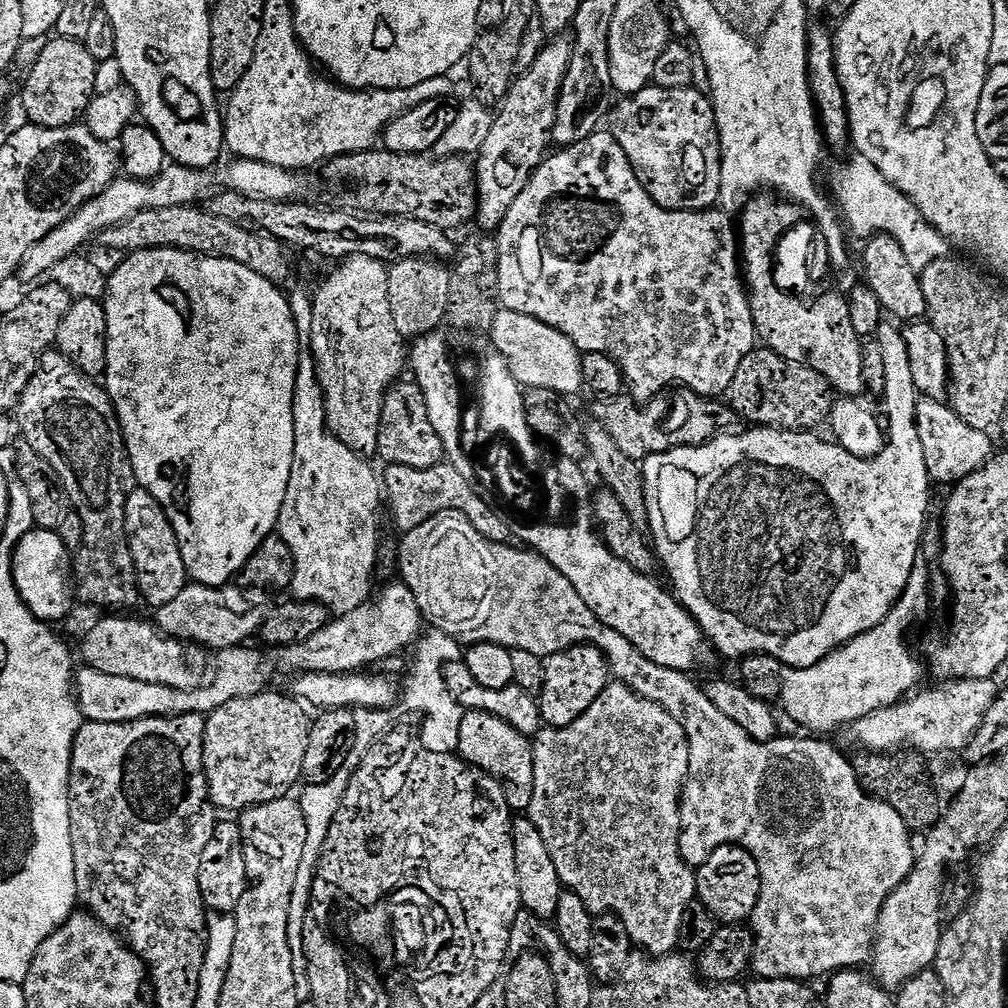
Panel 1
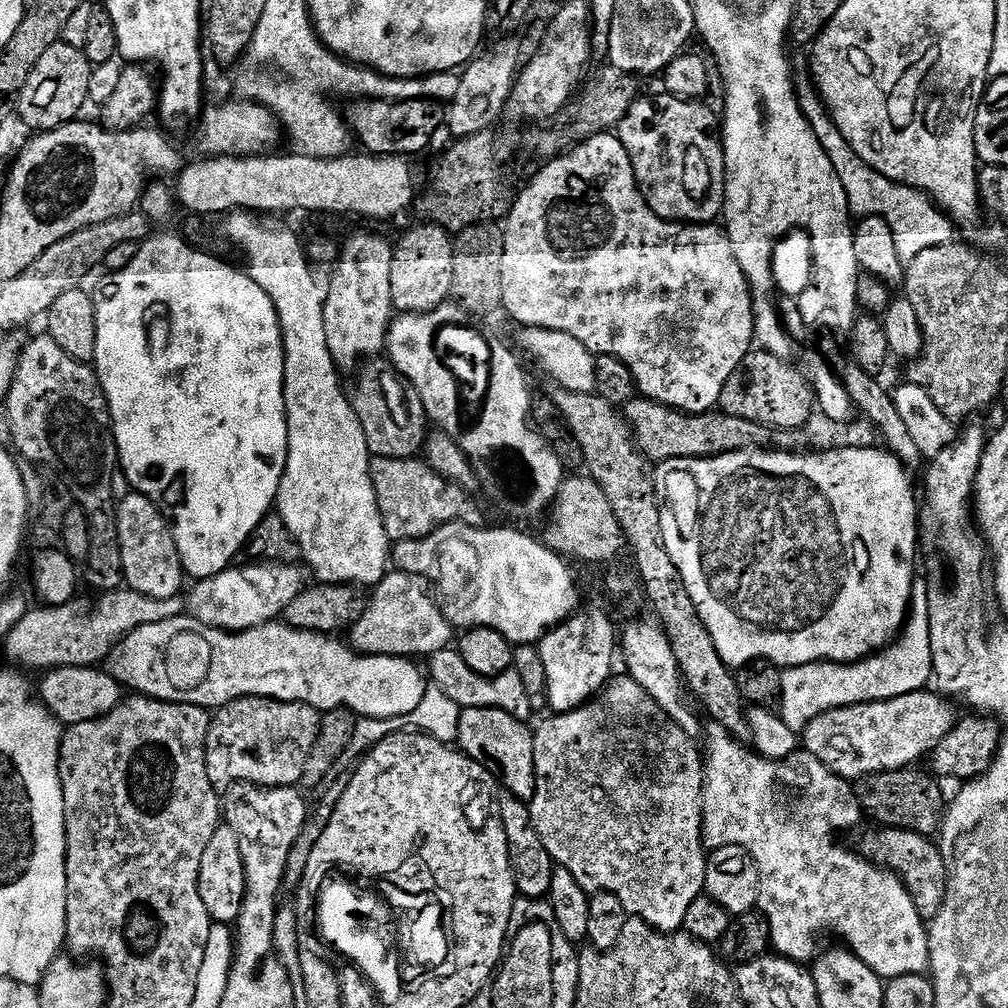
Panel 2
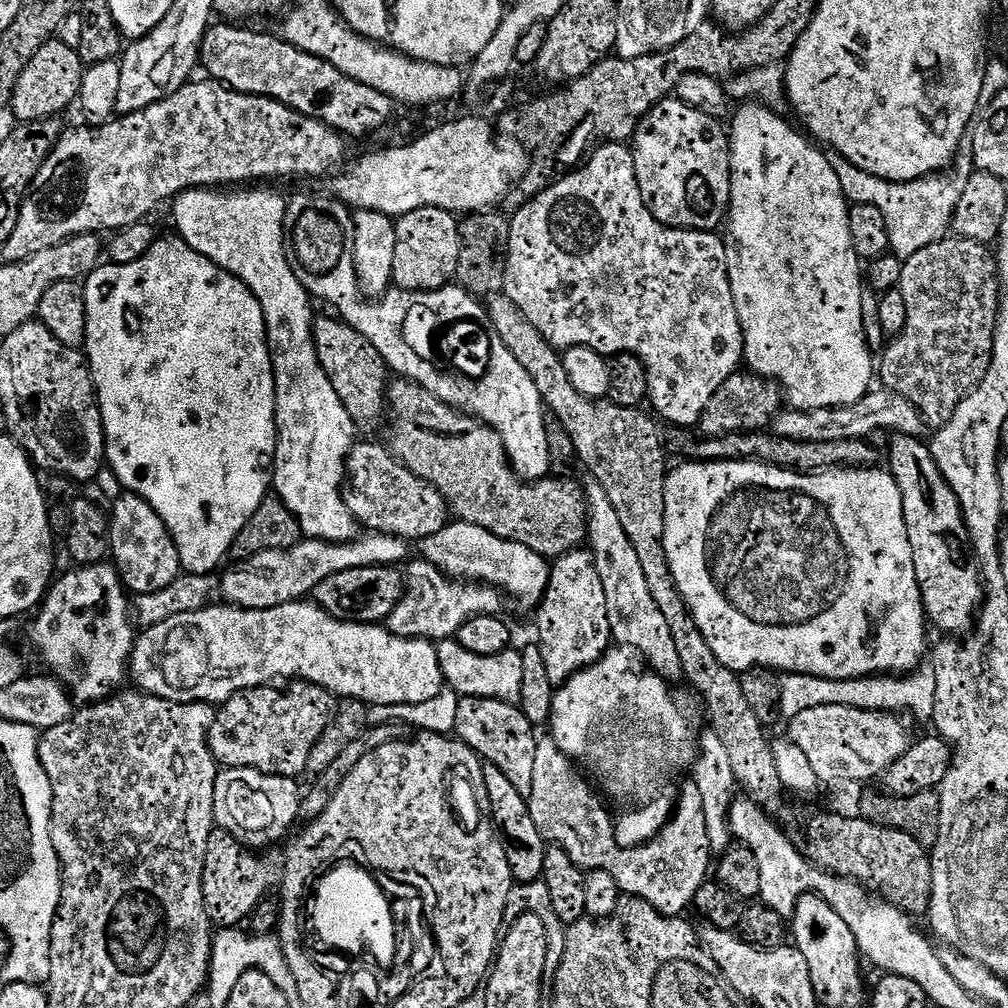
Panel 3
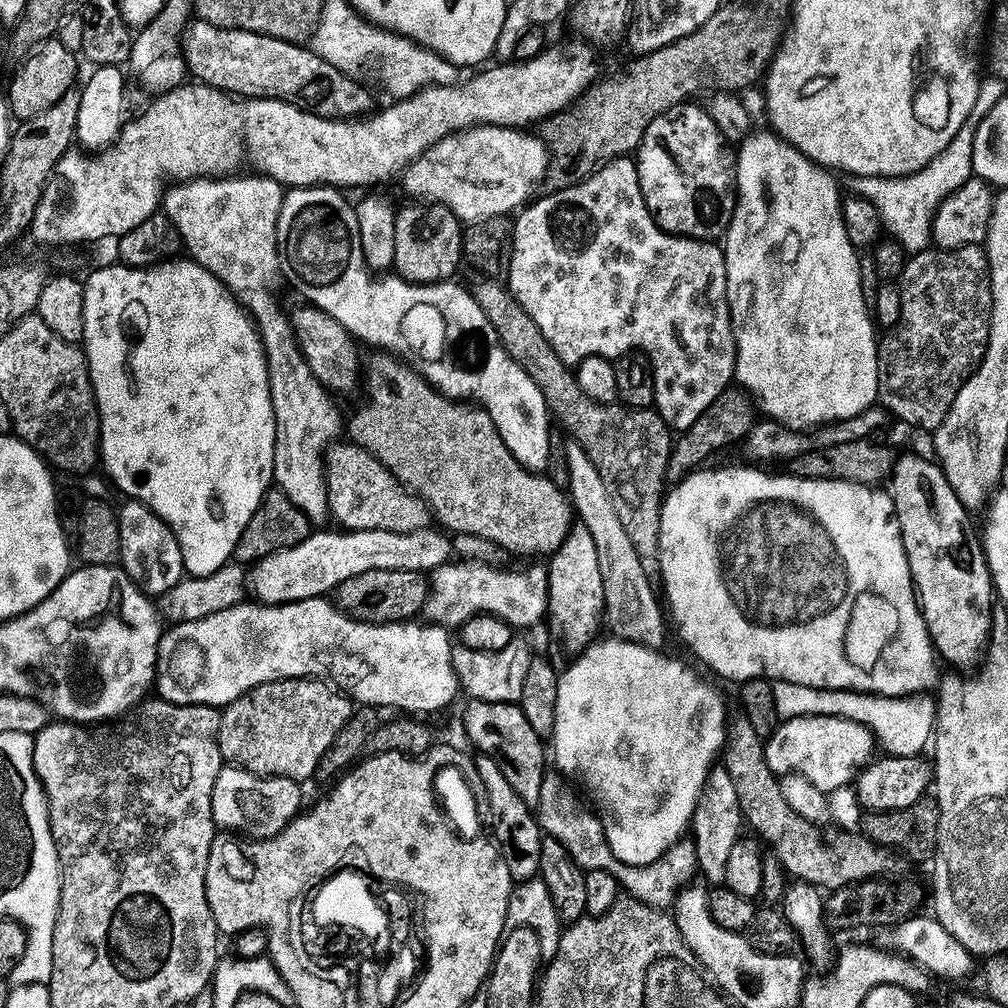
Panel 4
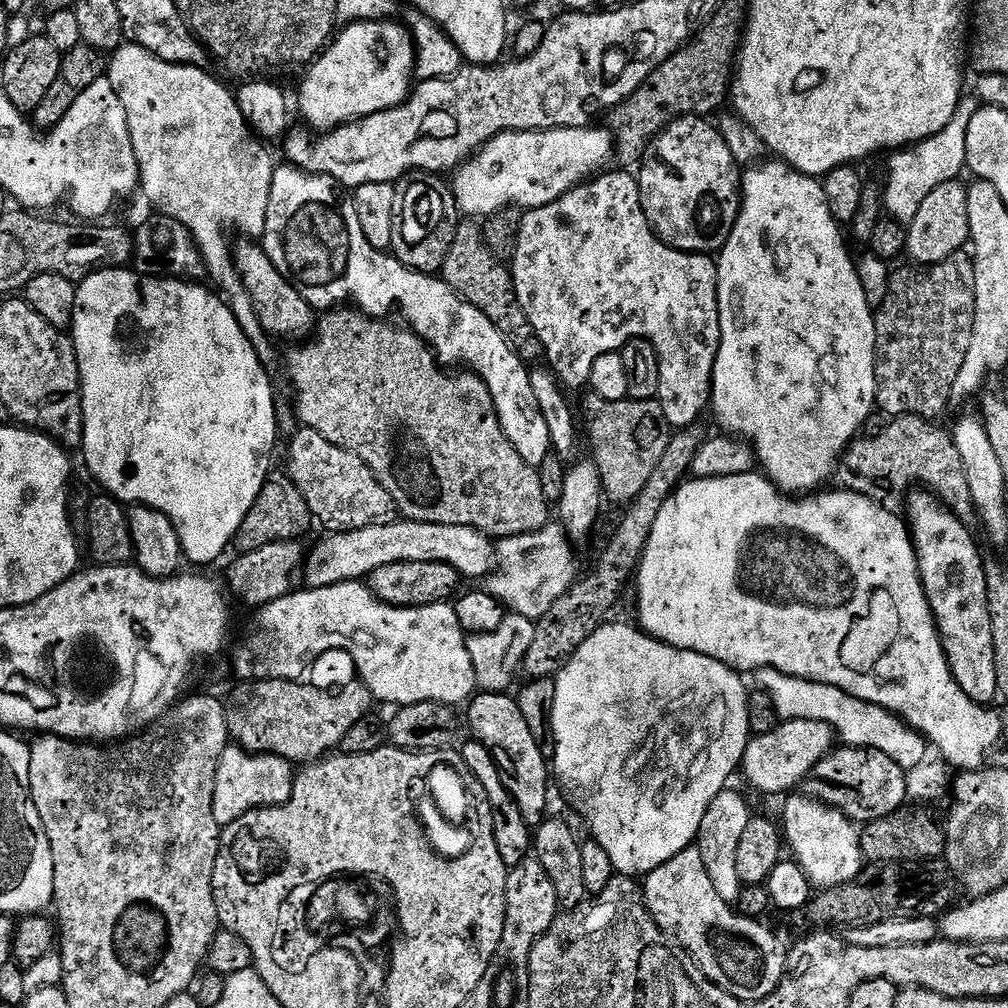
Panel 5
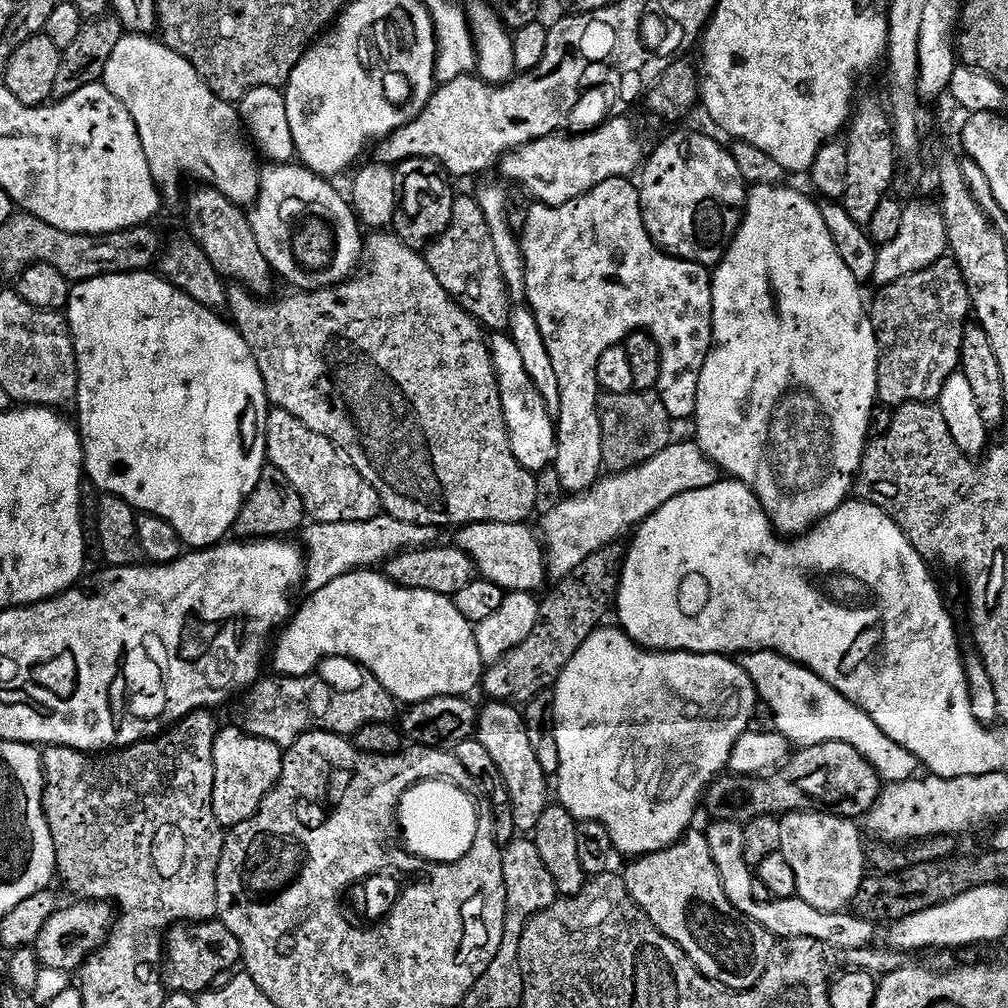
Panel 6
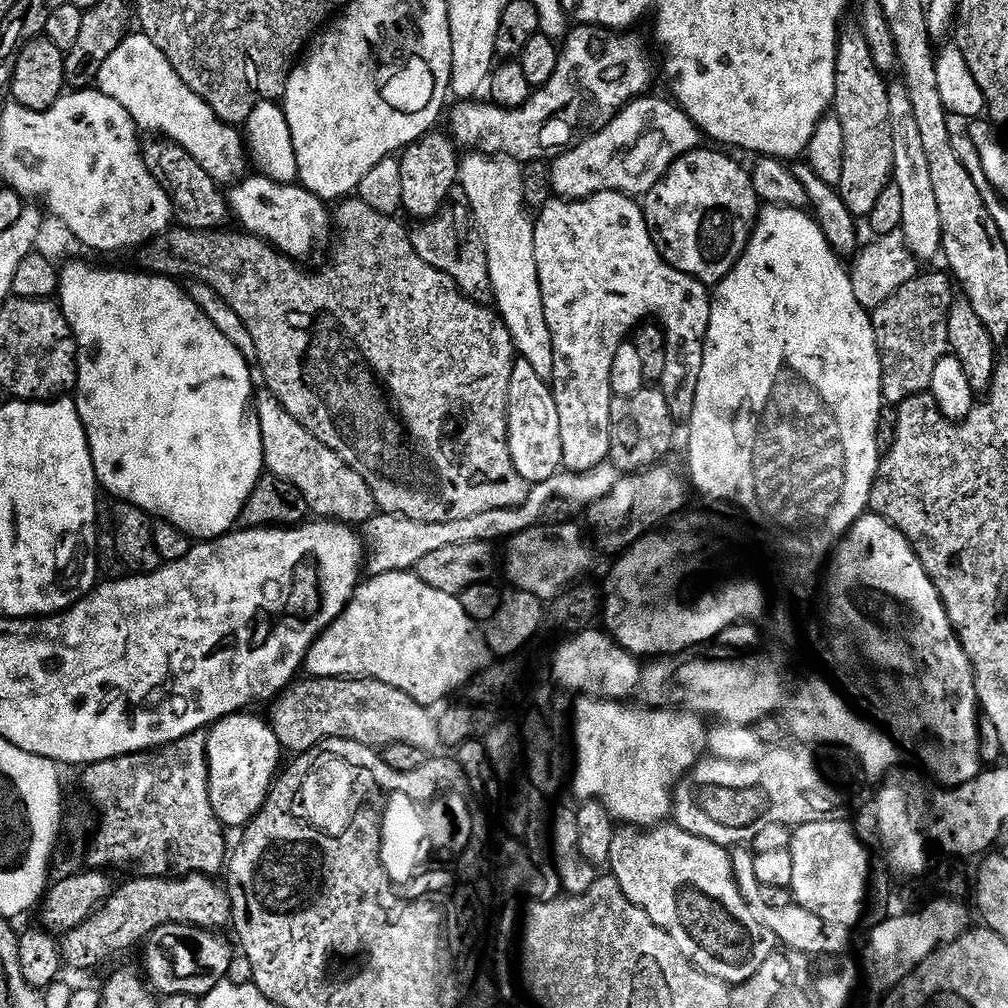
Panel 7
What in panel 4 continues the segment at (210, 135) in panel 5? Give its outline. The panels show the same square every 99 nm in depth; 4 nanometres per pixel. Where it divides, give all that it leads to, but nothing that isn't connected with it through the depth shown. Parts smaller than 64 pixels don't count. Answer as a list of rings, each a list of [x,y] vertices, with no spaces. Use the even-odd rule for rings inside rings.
[[[255,174],[256,176],[240,176],[237,180],[228,180],[232,178],[197,178],[187,182],[177,183],[176,188],[167,189],[166,195],[162,200],[163,215],[168,216],[172,226],[177,228],[180,235],[183,247],[186,249],[187,255],[196,263],[201,264],[210,274],[214,274],[214,278],[218,278],[228,288],[228,291],[240,302],[241,305],[250,313],[252,320],[256,325],[256,330],[260,334],[260,340],[264,344],[264,353],[268,359],[268,377],[270,378],[270,394],[272,395],[272,405],[274,406],[274,418],[276,419],[276,449],[274,450],[274,470],[276,471],[274,477],[274,484],[279,491],[284,492],[290,498],[290,502],[294,502],[294,506],[298,506],[298,510],[302,510],[308,515],[308,519],[312,521],[313,525],[320,526],[325,519],[329,519],[330,513],[328,510],[328,484],[324,481],[324,459],[326,447],[331,445],[337,439],[336,431],[341,431],[342,420],[340,424],[340,416],[335,412],[328,396],[329,393],[324,385],[318,382],[318,378],[310,370],[310,366],[306,362],[306,358],[300,352],[299,346],[296,344],[296,338],[292,331],[289,322],[289,317],[282,314],[276,303],[273,302],[272,296],[268,293],[268,283],[272,280],[272,275],[277,275],[280,266],[280,255],[278,254],[278,214],[282,208],[286,192],[285,189],[277,182],[272,180],[269,176],[263,174]]]

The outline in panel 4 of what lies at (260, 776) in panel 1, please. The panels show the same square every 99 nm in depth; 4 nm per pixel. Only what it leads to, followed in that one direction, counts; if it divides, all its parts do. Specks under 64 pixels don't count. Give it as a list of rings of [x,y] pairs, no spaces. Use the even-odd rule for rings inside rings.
[[[309,678],[307,680],[279,680],[273,684],[263,684],[254,690],[250,690],[242,698],[238,698],[233,704],[229,704],[227,708],[223,709],[220,717],[220,749],[224,755],[225,761],[229,765],[244,768],[247,772],[253,772],[255,776],[281,776],[287,780],[294,780],[297,782],[305,782],[312,775],[317,775],[320,772],[320,763],[326,754],[326,750],[330,750],[330,746],[334,746],[334,742],[338,738],[338,734],[342,734],[342,730],[346,726],[346,722],[350,722],[354,711],[354,705],[347,700],[340,692],[335,692],[332,688],[327,688],[324,685],[325,681],[320,678]]]

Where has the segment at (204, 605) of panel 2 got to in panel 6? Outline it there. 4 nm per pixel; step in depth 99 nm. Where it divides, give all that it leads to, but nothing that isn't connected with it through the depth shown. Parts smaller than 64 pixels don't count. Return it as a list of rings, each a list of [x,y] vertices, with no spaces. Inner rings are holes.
[[[527,523],[470,524],[455,533],[454,544],[472,559],[483,579],[494,582],[508,592],[535,593],[536,588],[546,580],[546,561],[541,537],[528,527]]]

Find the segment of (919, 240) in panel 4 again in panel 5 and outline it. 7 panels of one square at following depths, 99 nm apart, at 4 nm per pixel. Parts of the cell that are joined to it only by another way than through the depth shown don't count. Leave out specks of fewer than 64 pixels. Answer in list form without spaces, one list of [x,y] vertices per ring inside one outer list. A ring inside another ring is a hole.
[[[961,99],[954,118],[950,118],[950,122],[938,135],[926,138],[919,144],[893,151],[887,157],[888,181],[882,184],[882,208],[891,219],[907,226],[914,214],[918,214],[922,201],[934,190],[938,190],[938,186],[961,179],[960,171],[965,171],[968,163],[966,130],[970,130],[970,118],[974,118],[977,107],[975,99]]]

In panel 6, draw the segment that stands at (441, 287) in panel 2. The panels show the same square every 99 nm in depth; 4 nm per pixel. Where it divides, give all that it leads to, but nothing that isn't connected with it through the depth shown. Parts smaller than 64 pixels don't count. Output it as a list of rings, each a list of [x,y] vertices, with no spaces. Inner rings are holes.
[[[404,160],[398,165],[400,197],[396,202],[396,216],[392,219],[392,228],[394,235],[407,248],[427,249],[429,244],[439,240],[440,235],[452,225],[452,188],[447,182],[449,183],[438,171],[434,160]]]

